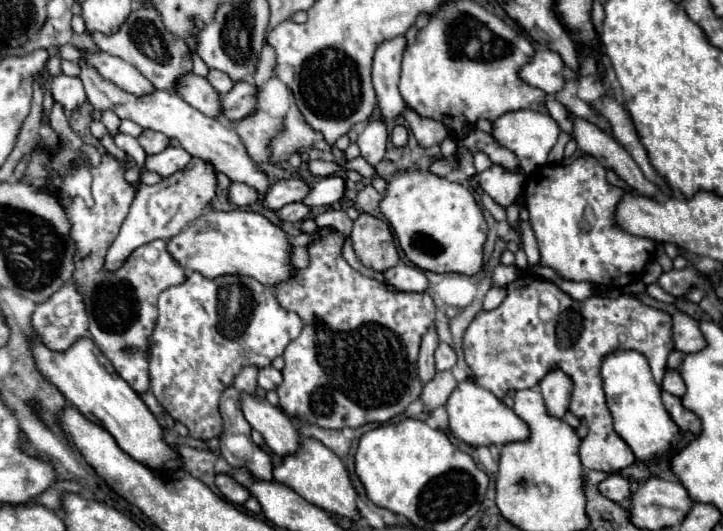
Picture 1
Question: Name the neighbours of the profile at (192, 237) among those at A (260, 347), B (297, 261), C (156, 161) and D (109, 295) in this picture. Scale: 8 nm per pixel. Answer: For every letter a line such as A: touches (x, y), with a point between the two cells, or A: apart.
A: touches (230, 274)
B: touches (288, 259)
C: apart
D: touches (174, 259)

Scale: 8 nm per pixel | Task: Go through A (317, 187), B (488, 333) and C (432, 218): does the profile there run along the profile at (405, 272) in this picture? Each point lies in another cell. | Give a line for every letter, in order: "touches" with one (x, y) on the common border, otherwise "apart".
A: apart
B: apart
C: touches (416, 265)

